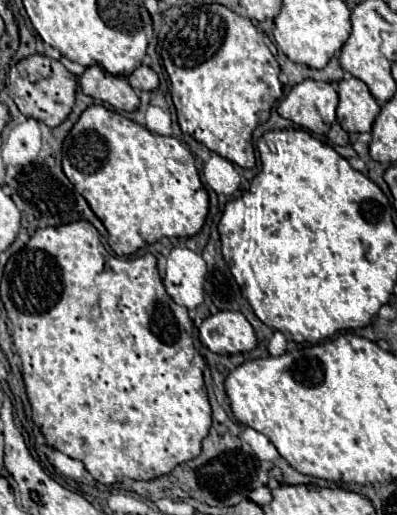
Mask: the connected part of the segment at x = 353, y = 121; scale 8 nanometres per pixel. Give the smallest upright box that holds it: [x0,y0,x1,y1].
[336,77,380,133]

